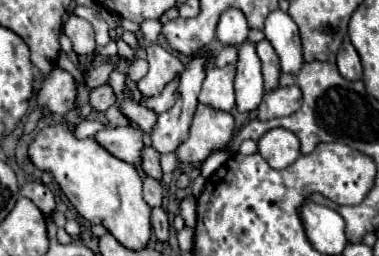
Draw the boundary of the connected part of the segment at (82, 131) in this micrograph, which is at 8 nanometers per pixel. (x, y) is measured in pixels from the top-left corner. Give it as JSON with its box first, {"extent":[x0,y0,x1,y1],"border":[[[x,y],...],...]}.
{"extent":[74,120,104,140],"border":[[[84,120],[84,122],[80,122],[76,128],[74,128],[74,136],[76,138],[80,138],[80,140],[84,140],[84,138],[92,138],[98,130],[102,130],[104,126],[102,126],[102,122],[98,122],[98,120]]]}

